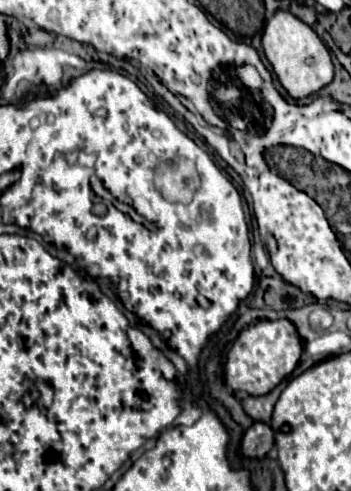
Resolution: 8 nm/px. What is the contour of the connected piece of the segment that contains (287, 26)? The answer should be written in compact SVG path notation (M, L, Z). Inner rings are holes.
M276 11L266 21L262 31L262 47L266 59L270 61L274 73L278 75L278 81L282 83L282 87L288 91L292 99L302 99L320 91L334 77L334 67L328 49L320 41L320 37L304 21L294 17L290 11ZM310 55L314 57L314 65L306 65L306 57Z

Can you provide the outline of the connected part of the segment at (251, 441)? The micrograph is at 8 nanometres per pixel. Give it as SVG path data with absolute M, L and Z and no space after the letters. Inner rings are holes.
M256 421L242 437L240 453L244 457L264 457L274 447L274 431L270 425Z

